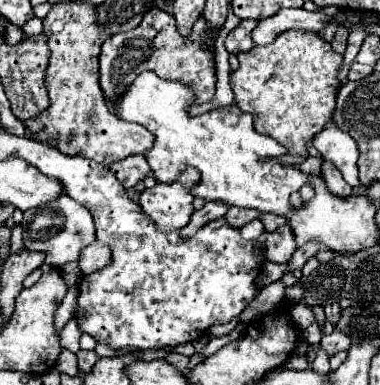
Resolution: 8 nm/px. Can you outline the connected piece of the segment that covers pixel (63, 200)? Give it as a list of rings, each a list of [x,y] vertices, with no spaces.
[[[62,193],[58,199],[38,209],[28,209],[24,213],[22,225],[24,225],[24,247],[30,251],[46,253],[46,263],[54,267],[78,261],[80,251],[96,239],[92,213],[74,199],[70,199],[66,193]]]

